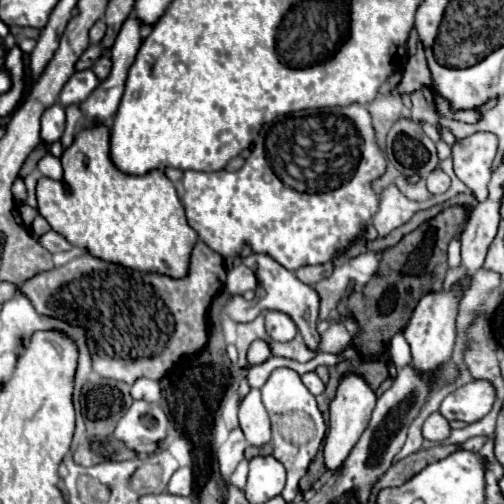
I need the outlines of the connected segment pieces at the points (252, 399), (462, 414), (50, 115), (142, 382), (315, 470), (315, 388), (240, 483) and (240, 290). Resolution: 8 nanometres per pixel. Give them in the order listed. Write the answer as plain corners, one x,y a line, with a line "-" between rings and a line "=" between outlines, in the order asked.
250,390
238,410
240,428
252,446
264,446
270,442
270,420
260,398
260,390
=
472,380
470,384
448,394
440,406
440,414
448,420
478,422
484,418
496,400
496,392
486,380
=
54,104
42,116
42,128
40,128
42,142
46,146
52,146
54,142
58,142
62,138
64,128
66,128
66,114
62,114
62,106
60,104
=
138,378
138,380
132,384
130,394
132,394
132,398
134,398
134,400
158,402
158,400
160,400
160,386
158,386
158,382
154,382
154,380
=
319,451
311,462
307,473
300,480
299,488
303,492
307,492
312,488
312,485
323,475
324,472
325,464
323,459
323,452
=
316,372
304,374
304,376
302,376
302,382
306,384
306,388
308,388
308,390
310,390
314,396
322,394
322,392
324,392
324,388
326,388
326,386
324,386
324,382
322,382
322,380
316,376
=
244,458
244,460
238,464
236,472
230,476
230,482
236,484
238,488
244,488
244,486
246,486
246,474
248,474
248,460
=
234,264
228,270
228,280
226,280
226,288
230,294
244,294
246,290
256,290
256,276
250,268
246,268
244,264

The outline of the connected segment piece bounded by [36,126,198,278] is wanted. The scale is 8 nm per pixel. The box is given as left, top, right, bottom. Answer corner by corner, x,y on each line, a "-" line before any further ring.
106,126
84,128
62,154
64,180
40,178
36,186
38,212
54,232
92,256
138,272
184,278
198,234
186,222
174,184
162,170
144,176
120,172
110,160
110,132

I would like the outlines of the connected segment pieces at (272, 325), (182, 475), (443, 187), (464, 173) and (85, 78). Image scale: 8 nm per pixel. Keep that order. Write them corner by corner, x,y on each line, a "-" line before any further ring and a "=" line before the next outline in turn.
266,312
266,332
276,342
290,342
298,334
296,324
284,312
=
180,468
170,484
168,484
168,492
170,494
178,494
178,496
192,496
192,486
194,486
194,474
192,468
=
434,168
428,178
426,178
426,184
428,184
428,190
432,194
444,194
448,188
450,188
450,178
442,172
442,168
=
474,132
452,144
454,174
472,190
478,202
488,198
488,182
498,138
492,132
=
92,70
74,72
74,76
70,76
70,80
64,84
60,92
60,104
70,106
84,102
96,88
96,84
100,84
100,80
96,80
96,74

